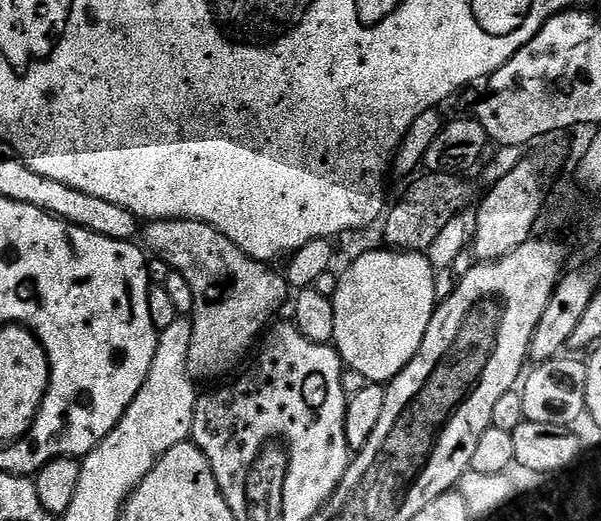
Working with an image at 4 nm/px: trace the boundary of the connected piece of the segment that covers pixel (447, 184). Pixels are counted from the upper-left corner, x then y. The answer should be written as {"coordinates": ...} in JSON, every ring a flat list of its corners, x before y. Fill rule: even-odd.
{"coordinates":[[421,174,413,178,408,192,387,208,383,216,384,239,389,248,394,251,419,251,427,253,434,241,438,241,438,233,465,214,468,202,472,199,472,187,467,178,458,175]]}

